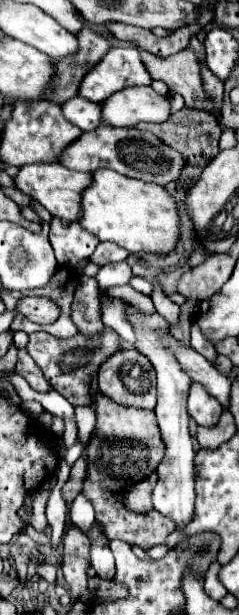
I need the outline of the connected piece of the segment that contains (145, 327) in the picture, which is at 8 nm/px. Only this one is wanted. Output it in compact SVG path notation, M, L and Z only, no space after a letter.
M128 305L126 319L134 327L134 333L136 333L134 347L150 359L150 363L154 365L156 375L158 375L158 405L154 411L156 411L158 425L162 429L164 443L166 443L166 455L164 455L162 463L158 465L160 479L158 479L158 483L154 487L154 495L152 495L154 509L160 511L162 515L174 519L178 529L184 529L194 515L194 497L196 497L194 475L192 475L192 471L194 471L194 445L192 445L190 431L188 431L190 415L186 411L186 399L188 399L188 389L190 389L192 379L176 361L172 349L162 343L162 335L170 331L170 325L162 315L144 313L138 307Z

